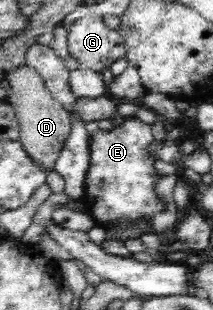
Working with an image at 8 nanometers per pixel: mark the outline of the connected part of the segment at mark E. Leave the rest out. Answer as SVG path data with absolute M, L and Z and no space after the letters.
M125 117L125 122L113 127L111 132L99 128L90 138L89 168L81 200L92 219L105 230L111 224L123 226L145 218L151 220L153 214L163 212L169 206L155 193L160 175L155 169L155 158L147 153L147 146L154 140L151 127L137 117Z

